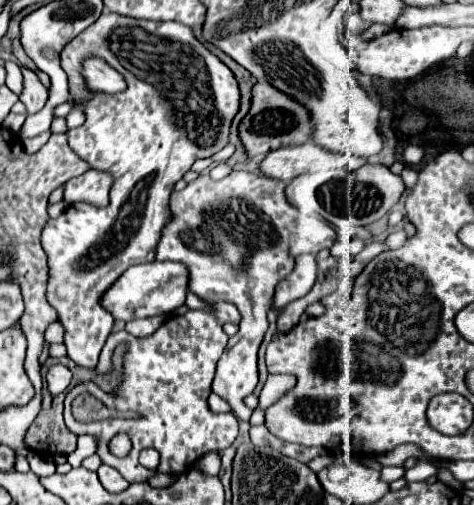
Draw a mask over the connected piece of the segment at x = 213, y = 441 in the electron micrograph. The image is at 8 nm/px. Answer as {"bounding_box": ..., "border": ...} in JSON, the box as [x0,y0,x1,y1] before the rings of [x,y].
{"bounding_box":[65,301,241,483],"border":[[[221,301],[221,303],[209,303],[209,305],[211,305],[211,311],[197,309],[197,311],[187,311],[181,317],[169,317],[151,337],[145,337],[145,339],[137,339],[137,337],[129,335],[127,331],[111,333],[105,347],[103,347],[103,351],[101,351],[101,357],[105,353],[111,355],[111,351],[115,351],[117,345],[127,347],[125,355],[123,355],[123,377],[121,377],[121,383],[119,383],[117,391],[115,393],[105,393],[95,383],[93,385],[91,383],[81,383],[81,385],[73,387],[65,397],[65,421],[67,421],[67,407],[69,407],[69,413],[71,413],[71,403],[81,393],[93,395],[107,409],[135,411],[136,417],[132,419],[145,417],[147,423],[151,421],[153,439],[149,439],[151,447],[147,448],[157,449],[161,453],[161,463],[159,463],[157,471],[145,469],[137,461],[137,455],[139,460],[139,453],[133,453],[133,457],[127,457],[127,465],[113,465],[129,483],[145,483],[157,473],[169,473],[169,475],[185,473],[189,469],[189,465],[193,467],[197,463],[199,457],[203,457],[205,453],[211,453],[215,449],[217,451],[227,449],[237,437],[237,419],[235,419],[235,415],[211,413],[209,407],[207,407],[207,395],[211,393],[211,381],[213,381],[213,375],[215,375],[215,365],[217,365],[217,361],[219,361],[219,357],[221,357],[221,353],[227,345],[227,339],[229,339],[223,333],[223,323],[239,323],[241,315],[239,315],[239,309],[233,303],[223,303]]]}

